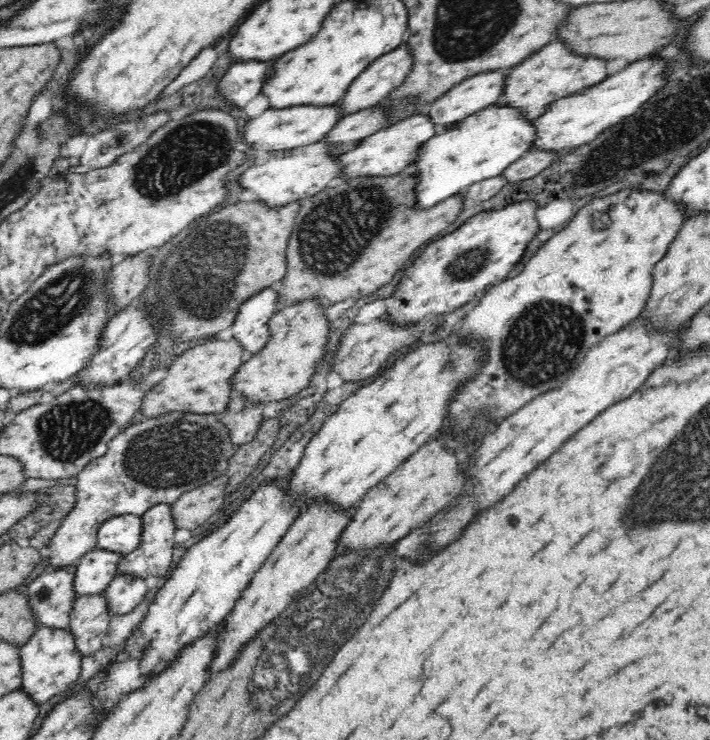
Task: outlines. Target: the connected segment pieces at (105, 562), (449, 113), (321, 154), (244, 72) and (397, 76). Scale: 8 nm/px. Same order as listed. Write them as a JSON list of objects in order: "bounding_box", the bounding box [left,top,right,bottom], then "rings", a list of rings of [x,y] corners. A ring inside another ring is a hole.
[{"bounding_box":[74,549,121,598],"rings":[[[93,549],[85,556],[82,556],[80,563],[75,566],[74,572],[74,598],[81,596],[100,595],[105,590],[106,586],[116,576],[116,566],[121,561],[120,554],[116,552],[107,552],[106,550]]]},{"bounding_box":[426,71,506,126],"rings":[[[506,71],[478,74],[456,84],[428,106],[426,114],[432,123],[452,126],[468,115],[497,105],[504,90]]]},{"bounding_box":[235,142,340,209],"rings":[[[318,142],[289,151],[272,151],[265,164],[247,168],[235,182],[242,191],[255,194],[255,201],[260,201],[272,209],[314,196],[340,174],[340,167],[336,163],[337,156],[326,153],[326,148],[327,144]]]},{"bounding_box":[216,62,270,110],"rings":[[[244,62],[234,64],[218,81],[216,93],[228,105],[242,110],[254,96],[260,94],[262,81],[270,72],[270,62]]]},{"bounding_box":[336,45,412,118],"rings":[[[404,45],[395,48],[392,52],[387,52],[379,56],[377,60],[374,60],[374,63],[369,65],[369,68],[366,68],[366,71],[362,72],[361,76],[358,76],[352,84],[350,84],[349,88],[346,88],[344,96],[338,100],[336,107],[338,107],[338,115],[340,115],[340,118],[378,105],[378,102],[380,102],[384,96],[388,96],[394,88],[398,88],[398,86],[405,81],[412,69],[412,64],[410,51],[408,51],[408,47]]]}]

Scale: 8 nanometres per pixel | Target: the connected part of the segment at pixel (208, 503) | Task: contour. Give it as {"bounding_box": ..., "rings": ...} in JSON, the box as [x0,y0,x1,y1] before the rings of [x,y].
{"bounding_box":[171,475,227,530],"rings":[[[223,475],[208,485],[184,492],[171,506],[171,516],[176,530],[194,530],[206,525],[206,521],[216,514],[224,499],[227,478]]]}

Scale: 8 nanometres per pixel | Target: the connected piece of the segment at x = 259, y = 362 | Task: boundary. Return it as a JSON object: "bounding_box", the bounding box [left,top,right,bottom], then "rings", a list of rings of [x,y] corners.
{"bounding_box":[230,299,328,403],"rings":[[[316,299],[303,300],[293,305],[286,304],[272,314],[266,322],[270,338],[266,346],[251,355],[238,367],[230,380],[230,390],[240,393],[250,403],[276,402],[294,397],[306,388],[316,362],[324,358],[328,344],[328,319],[322,314],[322,303]]]}

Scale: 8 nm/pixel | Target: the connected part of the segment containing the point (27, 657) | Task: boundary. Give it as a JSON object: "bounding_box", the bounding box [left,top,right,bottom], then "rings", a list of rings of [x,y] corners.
{"bounding_box":[18,629,80,703],"rings":[[[38,629],[24,644],[18,647],[20,655],[20,689],[36,703],[48,702],[50,698],[66,690],[80,674],[80,660],[72,635],[66,629]]]}

